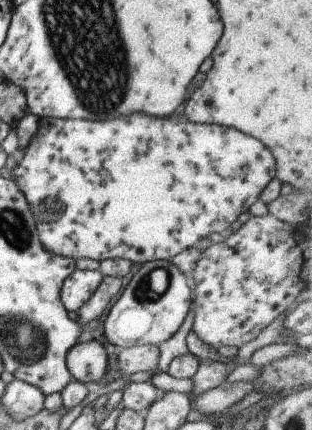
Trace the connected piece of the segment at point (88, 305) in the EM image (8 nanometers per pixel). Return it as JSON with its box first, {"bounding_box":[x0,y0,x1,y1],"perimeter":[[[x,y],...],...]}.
{"bounding_box":[76,277,122,327],"perimeter":[[[103,277],[102,283],[98,286],[96,293],[77,311],[78,320],[76,323],[83,327],[86,323],[100,317],[108,307],[114,303],[116,295],[122,287],[122,278]]]}

